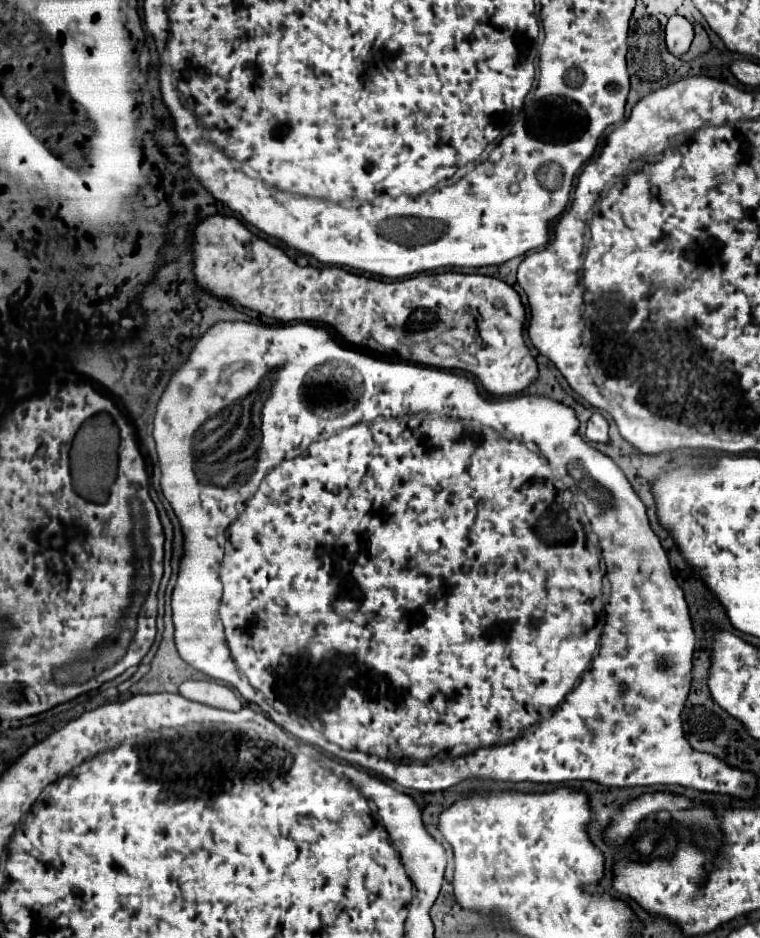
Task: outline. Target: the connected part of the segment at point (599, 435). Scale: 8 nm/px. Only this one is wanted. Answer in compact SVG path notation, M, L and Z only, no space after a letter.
M594 413L590 417L586 437L590 441L596 441L596 443L606 443L608 441L608 421L600 413Z

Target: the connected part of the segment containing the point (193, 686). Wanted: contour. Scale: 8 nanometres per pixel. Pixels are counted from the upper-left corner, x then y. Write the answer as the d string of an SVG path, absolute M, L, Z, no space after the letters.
M213 679L188 680L178 688L179 693L192 701L200 701L210 707L220 707L226 711L240 711L242 703L236 693L221 681Z

